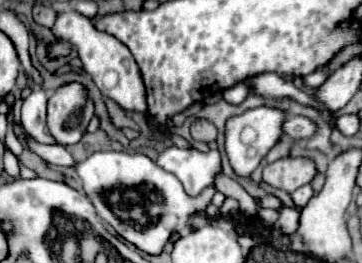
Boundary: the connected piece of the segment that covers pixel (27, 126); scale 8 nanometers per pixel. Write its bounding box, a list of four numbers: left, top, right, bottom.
[21,86,57,144]

